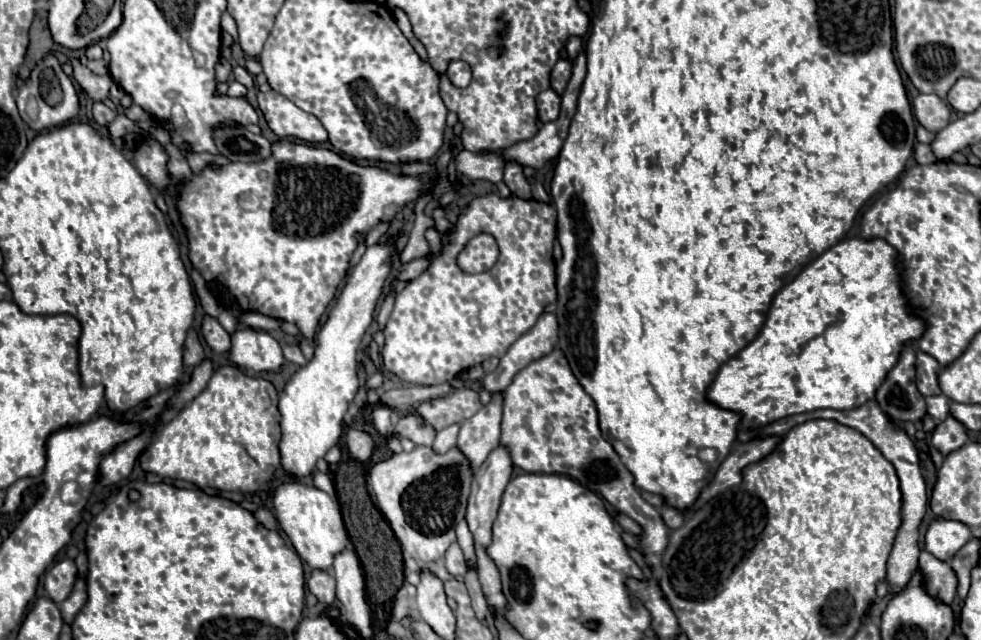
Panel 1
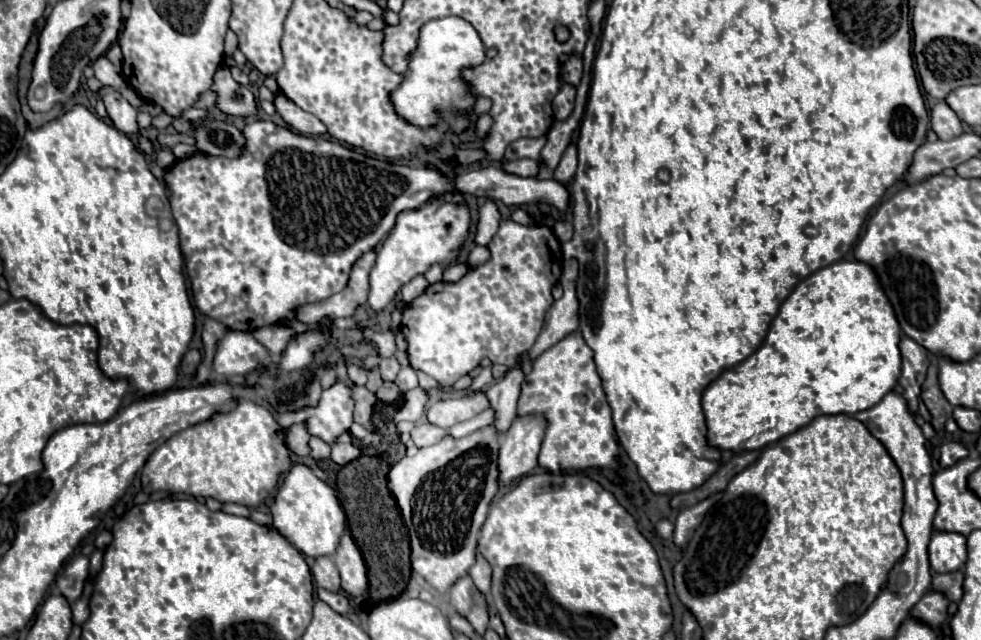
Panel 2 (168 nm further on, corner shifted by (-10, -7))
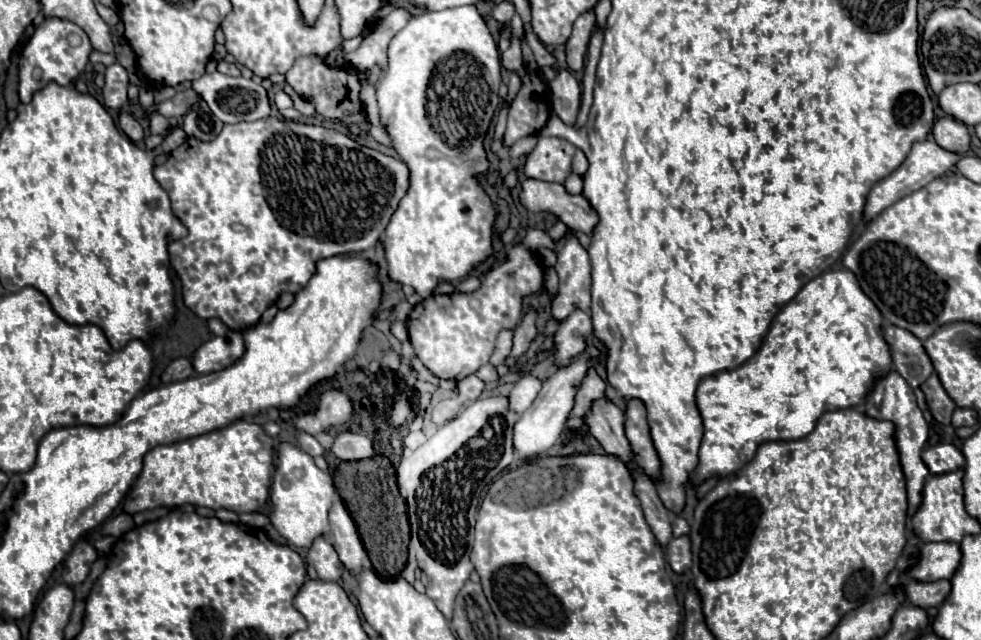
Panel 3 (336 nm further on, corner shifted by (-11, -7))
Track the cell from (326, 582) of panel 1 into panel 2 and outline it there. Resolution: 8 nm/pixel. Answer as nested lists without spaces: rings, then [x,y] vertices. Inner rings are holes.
[[[319,556],[311,568],[311,574],[317,582],[317,586],[329,590],[329,592],[339,592],[341,590],[341,580],[339,580],[339,572],[337,566],[333,562],[333,558],[329,556]]]

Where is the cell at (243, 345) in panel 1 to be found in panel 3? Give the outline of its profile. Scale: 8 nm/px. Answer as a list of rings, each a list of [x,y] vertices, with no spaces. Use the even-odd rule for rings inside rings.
[[[226,332],[224,336],[212,338],[202,344],[194,354],[194,370],[200,374],[218,372],[232,366],[236,360],[244,356],[244,338],[240,332]]]

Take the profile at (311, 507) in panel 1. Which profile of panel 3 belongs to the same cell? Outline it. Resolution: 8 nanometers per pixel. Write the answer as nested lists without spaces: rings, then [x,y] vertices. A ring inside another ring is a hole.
[[[280,444],[278,466],[270,488],[270,498],[274,504],[270,520],[276,532],[288,540],[288,544],[298,548],[310,548],[316,538],[328,538],[328,514],[334,504],[334,496],[336,488],[332,476],[318,470],[312,462],[312,456],[308,456],[294,444]]]

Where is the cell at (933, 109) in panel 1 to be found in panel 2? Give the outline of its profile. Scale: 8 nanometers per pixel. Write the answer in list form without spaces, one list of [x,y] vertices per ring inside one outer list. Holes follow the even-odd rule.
[[[939,102],[939,104],[933,106],[933,110],[931,110],[931,128],[941,140],[957,138],[963,132],[961,120],[957,118],[957,114],[945,102]]]

